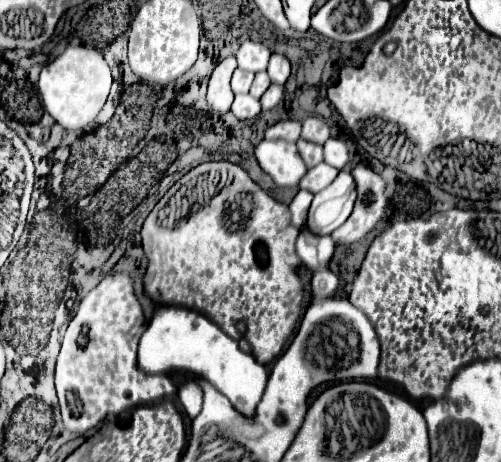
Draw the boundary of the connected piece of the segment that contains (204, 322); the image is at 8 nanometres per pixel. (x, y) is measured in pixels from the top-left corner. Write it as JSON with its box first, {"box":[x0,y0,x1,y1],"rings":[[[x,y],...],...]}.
{"box":[138,306,266,416],"rings":[[[162,306],[154,312],[138,346],[138,368],[144,374],[166,374],[170,370],[186,370],[204,376],[236,406],[238,412],[252,416],[266,388],[266,368],[252,354],[240,350],[238,342],[226,336],[200,312],[180,306]]]}

